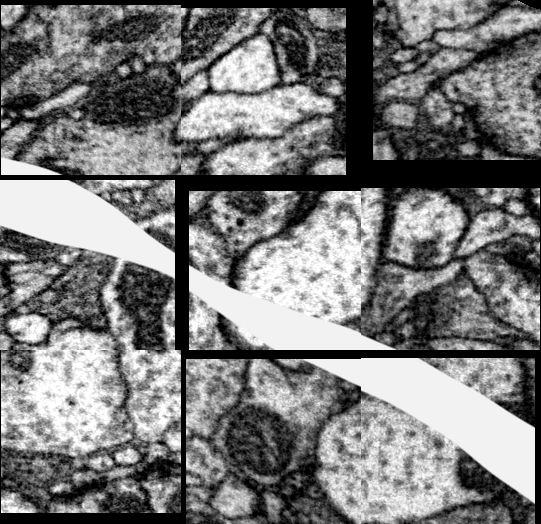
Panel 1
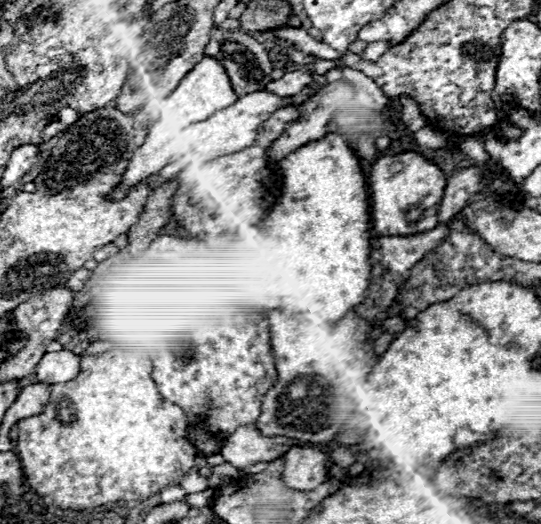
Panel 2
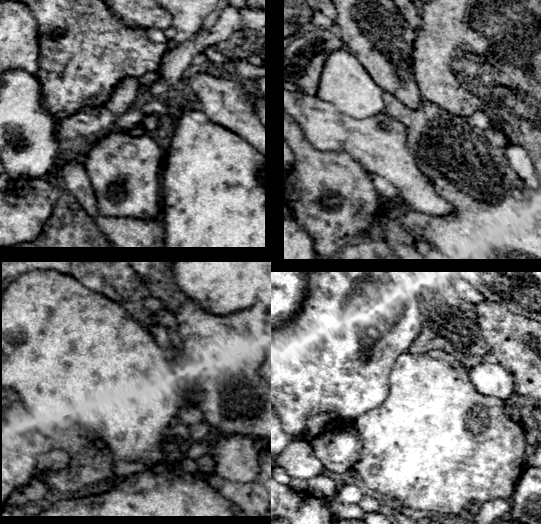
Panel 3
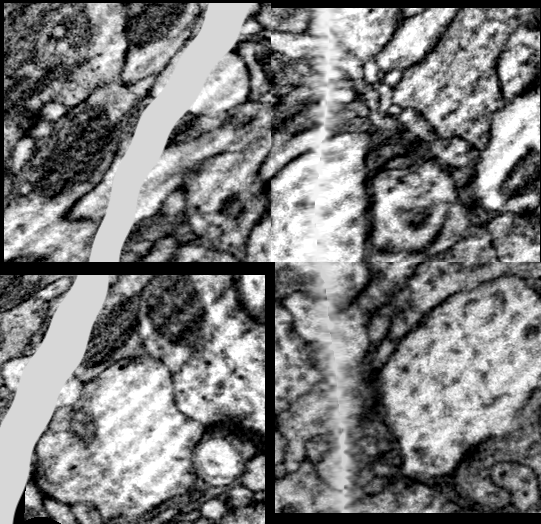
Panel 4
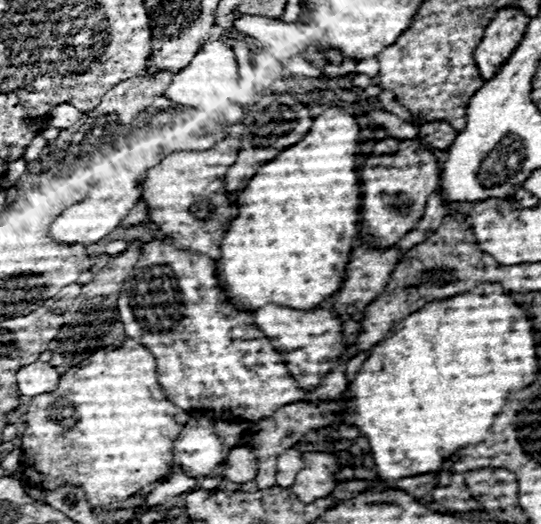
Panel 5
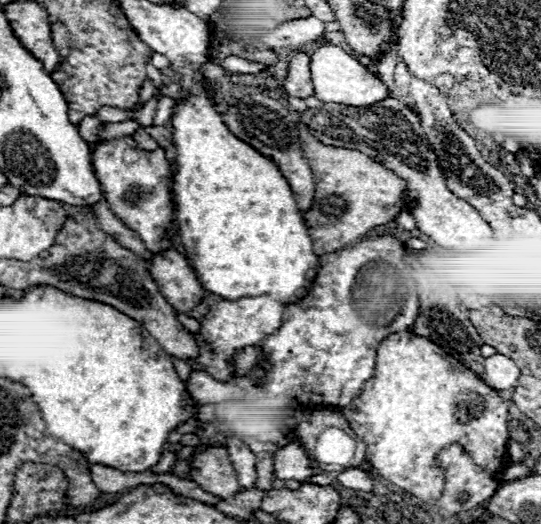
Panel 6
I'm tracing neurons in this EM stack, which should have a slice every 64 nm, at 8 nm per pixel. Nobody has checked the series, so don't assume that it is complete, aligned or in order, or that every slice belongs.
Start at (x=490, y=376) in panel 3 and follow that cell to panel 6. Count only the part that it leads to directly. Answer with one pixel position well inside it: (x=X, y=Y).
(x=502, y=372)

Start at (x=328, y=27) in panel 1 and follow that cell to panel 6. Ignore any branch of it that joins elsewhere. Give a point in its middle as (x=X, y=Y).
(x=285, y=1)

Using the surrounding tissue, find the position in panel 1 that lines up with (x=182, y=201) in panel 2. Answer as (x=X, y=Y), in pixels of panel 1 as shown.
(x=215, y=196)

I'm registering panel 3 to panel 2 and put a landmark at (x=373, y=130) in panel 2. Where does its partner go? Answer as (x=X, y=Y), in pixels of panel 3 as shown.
(x=158, y=113)

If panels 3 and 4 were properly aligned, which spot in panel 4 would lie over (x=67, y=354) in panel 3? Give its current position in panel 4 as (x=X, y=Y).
(x=481, y=358)

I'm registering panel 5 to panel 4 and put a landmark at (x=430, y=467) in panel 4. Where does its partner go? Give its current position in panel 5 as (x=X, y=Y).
(x=406, y=470)

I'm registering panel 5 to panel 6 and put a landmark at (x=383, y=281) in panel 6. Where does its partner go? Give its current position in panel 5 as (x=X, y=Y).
(x=150, y=285)

